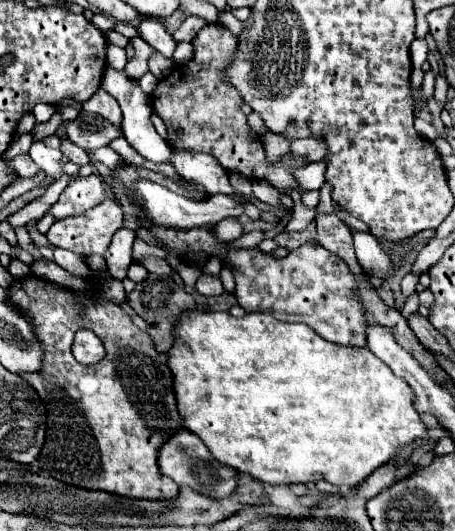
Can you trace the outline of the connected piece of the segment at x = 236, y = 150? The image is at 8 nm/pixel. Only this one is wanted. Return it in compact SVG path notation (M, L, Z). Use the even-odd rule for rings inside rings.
M209 24L199 30L191 44L195 48L195 56L187 66L181 66L181 76L159 80L151 94L151 106L167 126L167 142L175 150L207 152L215 156L227 172L239 172L249 180L265 180L281 194L299 190L293 168L303 168L309 162L301 156L293 156L291 152L281 156L277 162L269 162L263 142L251 130L247 116L241 110L241 94L225 80L225 72L237 52L237 38L221 25ZM177 128L183 130L183 136L175 134Z

